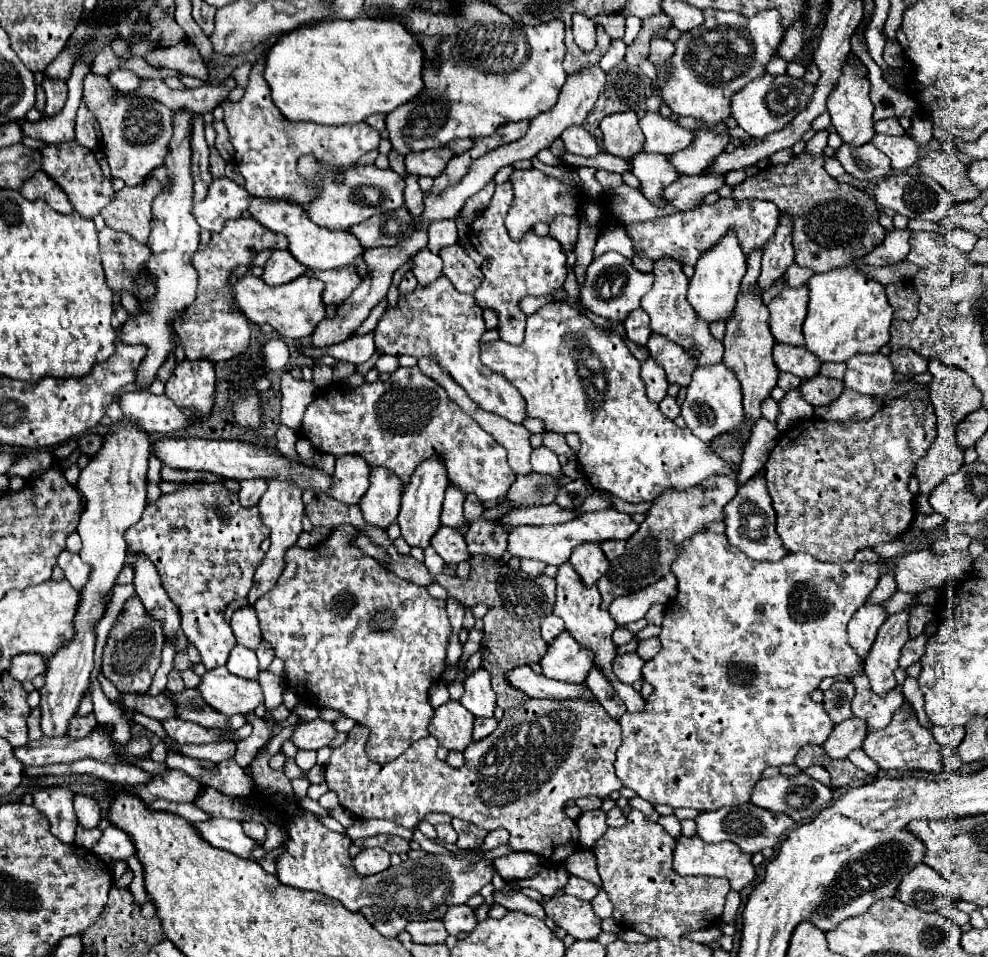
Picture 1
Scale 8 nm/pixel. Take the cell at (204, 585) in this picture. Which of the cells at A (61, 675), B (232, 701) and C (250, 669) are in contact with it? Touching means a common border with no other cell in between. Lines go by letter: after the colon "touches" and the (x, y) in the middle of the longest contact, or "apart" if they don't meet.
A: touches (127, 529)
B: touches (216, 667)
C: touches (228, 654)

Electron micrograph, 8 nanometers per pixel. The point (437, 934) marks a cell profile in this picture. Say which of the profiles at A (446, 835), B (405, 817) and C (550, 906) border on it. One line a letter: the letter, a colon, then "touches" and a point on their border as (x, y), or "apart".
A: apart
B: apart
C: apart

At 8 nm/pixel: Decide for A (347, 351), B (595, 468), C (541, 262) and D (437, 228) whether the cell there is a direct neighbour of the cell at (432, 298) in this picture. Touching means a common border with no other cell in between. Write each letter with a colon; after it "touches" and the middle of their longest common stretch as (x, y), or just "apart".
A: touches (373, 339)
B: touches (504, 378)
C: touches (476, 302)
D: apart

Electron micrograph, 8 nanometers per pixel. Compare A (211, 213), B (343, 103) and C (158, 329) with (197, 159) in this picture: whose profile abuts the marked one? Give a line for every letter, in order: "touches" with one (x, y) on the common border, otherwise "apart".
A: touches (206, 192)
B: apart
C: touches (190, 158)

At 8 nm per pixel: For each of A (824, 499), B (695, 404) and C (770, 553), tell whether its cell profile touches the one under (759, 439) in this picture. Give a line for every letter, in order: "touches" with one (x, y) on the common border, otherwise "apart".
A: touches (770, 451)
B: touches (751, 433)
C: touches (750, 478)

